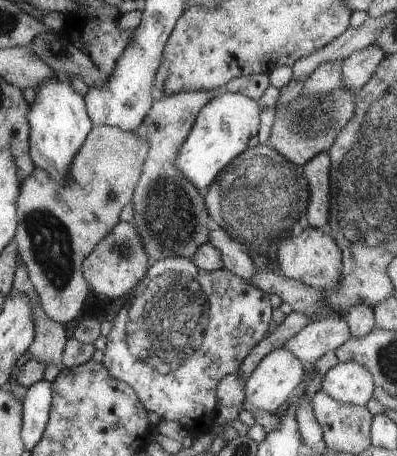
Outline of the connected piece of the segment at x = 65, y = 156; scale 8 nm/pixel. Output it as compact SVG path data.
M56 74L34 88L36 98L29 104L27 112L29 153L35 167L43 168L59 183L67 183L73 156L84 144L94 124L88 116L84 97L74 90L71 78Z

